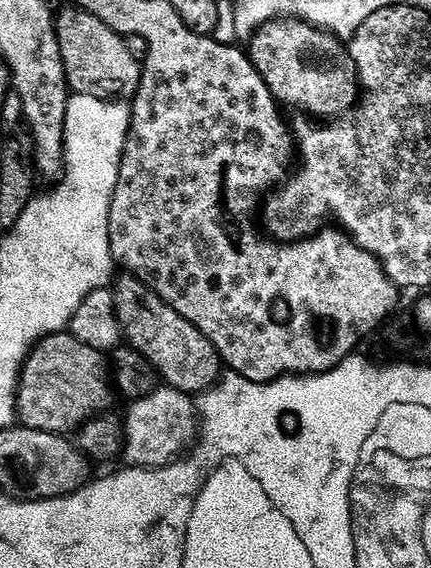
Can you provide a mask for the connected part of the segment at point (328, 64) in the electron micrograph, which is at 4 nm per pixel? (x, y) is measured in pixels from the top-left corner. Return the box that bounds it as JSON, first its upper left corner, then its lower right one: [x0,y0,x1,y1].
[247,19,358,119]

